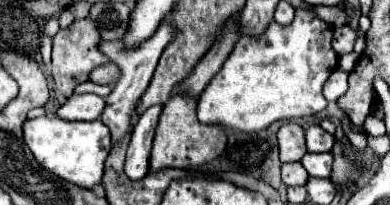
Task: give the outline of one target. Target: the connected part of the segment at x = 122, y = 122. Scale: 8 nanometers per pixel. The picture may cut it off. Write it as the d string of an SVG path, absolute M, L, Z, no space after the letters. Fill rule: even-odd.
M166 16L164 22L158 26L156 34L150 36L148 40L140 42L138 46L126 46L122 42L101 42L100 50L106 54L114 64L118 64L118 67L122 70L122 76L116 82L116 86L112 88L112 92L106 96L106 108L100 116L100 120L110 128L112 132L112 142L118 142L130 128L130 118L134 114L134 108L136 108L136 102L140 100L140 96L144 94L146 86L150 84L152 80L152 74L154 74L154 68L158 64L158 58L160 54L164 52L164 48L176 38L176 22Z

